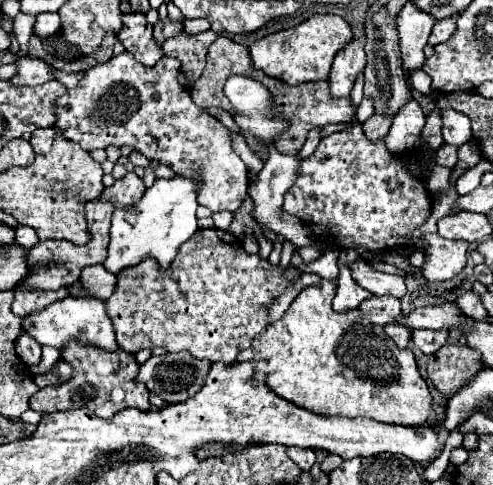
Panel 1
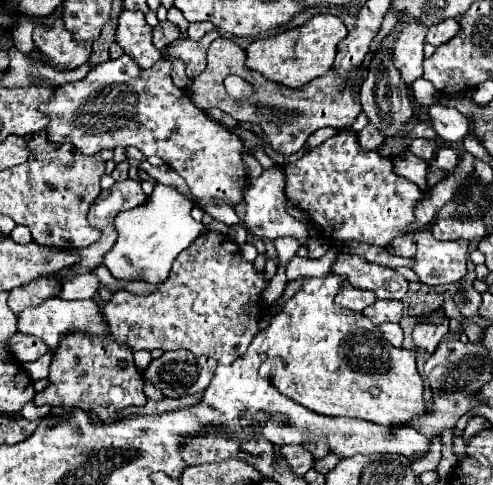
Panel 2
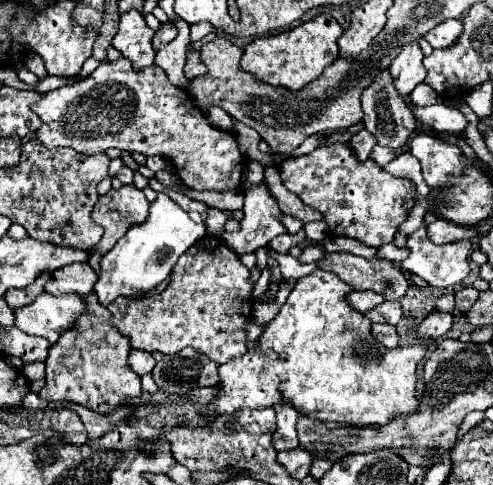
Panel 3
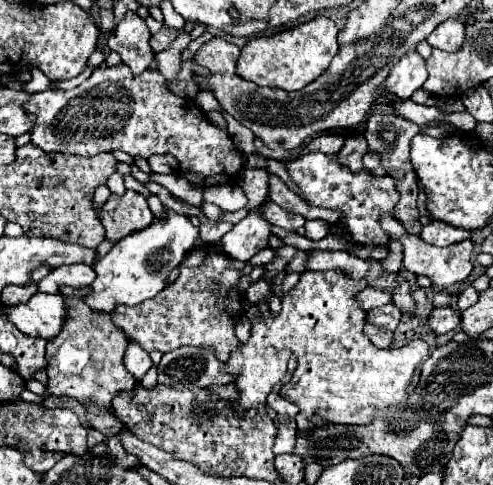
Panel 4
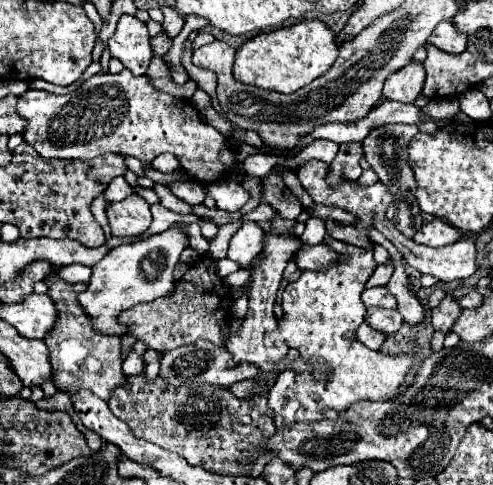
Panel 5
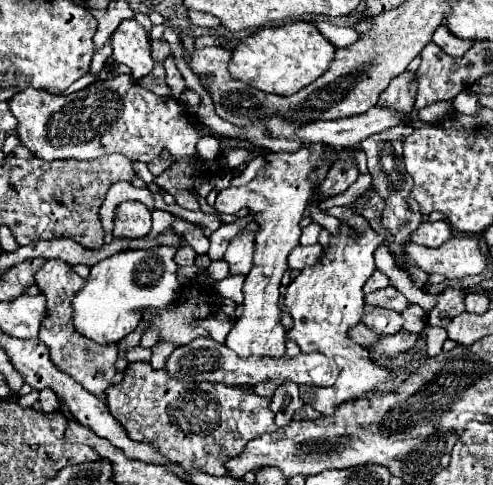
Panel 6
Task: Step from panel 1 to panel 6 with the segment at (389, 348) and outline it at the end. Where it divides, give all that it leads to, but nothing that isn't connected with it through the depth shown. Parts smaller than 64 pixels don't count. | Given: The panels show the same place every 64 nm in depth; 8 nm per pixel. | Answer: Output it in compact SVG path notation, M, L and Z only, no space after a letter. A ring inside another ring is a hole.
M340 222L340 232L330 236L328 246L324 246L318 266L304 268L296 280L286 288L284 304L290 308L294 328L288 336L300 346L302 352L324 352L334 358L340 366L340 376L330 388L300 388L302 400L310 404L320 414L332 414L336 406L350 398L358 398L374 392L376 388L392 388L394 378L390 370L376 366L370 354L348 340L348 328L360 322L360 312L364 312L364 282L376 270L374 250L384 244L384 236L364 224L362 228L352 228L348 222Z

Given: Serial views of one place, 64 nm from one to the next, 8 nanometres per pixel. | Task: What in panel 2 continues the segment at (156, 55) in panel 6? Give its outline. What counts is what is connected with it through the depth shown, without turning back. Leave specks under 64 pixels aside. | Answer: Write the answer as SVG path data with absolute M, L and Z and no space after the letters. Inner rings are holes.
M164 20L154 28L154 46L158 50L164 50L168 44L172 44L180 36L180 30L176 24Z

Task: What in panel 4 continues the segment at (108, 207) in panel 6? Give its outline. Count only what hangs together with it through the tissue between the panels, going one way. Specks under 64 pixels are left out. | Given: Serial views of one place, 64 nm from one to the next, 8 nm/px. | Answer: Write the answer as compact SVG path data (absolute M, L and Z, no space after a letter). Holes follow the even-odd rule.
M112 174L110 178L108 178L108 182L106 182L106 186L110 188L110 192L112 194L118 194L118 196L122 196L124 192L126 192L126 186L124 186L124 178L122 178L122 174Z

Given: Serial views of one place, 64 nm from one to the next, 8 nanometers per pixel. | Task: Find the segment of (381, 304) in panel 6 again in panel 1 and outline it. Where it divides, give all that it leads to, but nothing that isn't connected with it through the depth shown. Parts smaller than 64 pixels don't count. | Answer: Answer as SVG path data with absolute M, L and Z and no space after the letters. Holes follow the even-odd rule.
M342 250L340 252L340 276L338 276L338 292L334 296L334 308L336 310L352 310L358 308L360 302L368 300L372 294L364 288L360 288L354 280L352 280L352 272L348 272L348 262L352 264L352 260L358 260L358 254L354 250Z

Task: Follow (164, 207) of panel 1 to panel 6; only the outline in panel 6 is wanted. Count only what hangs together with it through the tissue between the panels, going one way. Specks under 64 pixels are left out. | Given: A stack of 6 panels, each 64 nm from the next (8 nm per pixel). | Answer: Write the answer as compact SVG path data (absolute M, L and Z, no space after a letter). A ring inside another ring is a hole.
M152 248L120 252L90 268L84 286L72 296L72 320L76 332L98 344L114 344L136 330L142 312L148 308L166 308L178 300L182 286L176 280L176 248Z

